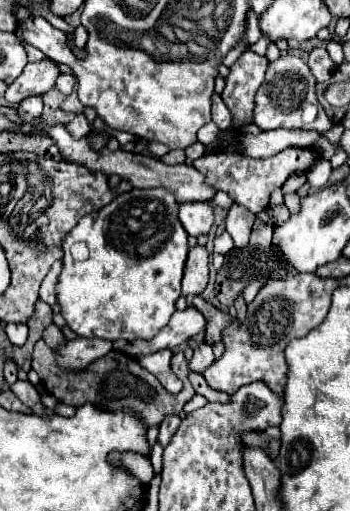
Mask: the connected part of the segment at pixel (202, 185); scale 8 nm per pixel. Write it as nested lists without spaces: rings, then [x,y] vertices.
[[[40,123],[40,133],[50,133],[50,137],[56,141],[56,145],[60,147],[60,153],[66,161],[78,161],[82,165],[86,165],[90,171],[100,171],[104,175],[118,175],[122,179],[130,179],[130,183],[138,189],[156,189],[162,187],[168,193],[172,193],[178,203],[186,203],[186,201],[210,201],[216,195],[216,189],[212,185],[206,183],[206,177],[194,169],[192,165],[166,165],[160,159],[148,157],[148,155],[134,155],[128,151],[108,151],[106,147],[100,151],[94,151],[88,145],[88,139],[82,137],[82,141],[74,141],[74,137],[70,137],[70,133],[66,133],[64,125],[44,125]]]

